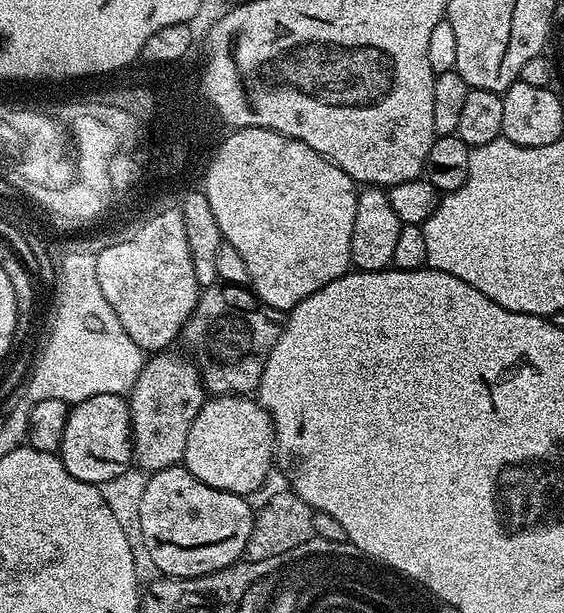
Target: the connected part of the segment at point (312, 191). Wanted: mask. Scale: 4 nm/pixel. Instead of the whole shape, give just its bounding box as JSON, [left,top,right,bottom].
[202,126,357,311]

